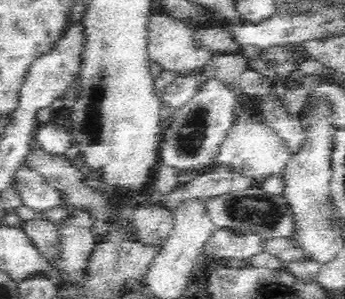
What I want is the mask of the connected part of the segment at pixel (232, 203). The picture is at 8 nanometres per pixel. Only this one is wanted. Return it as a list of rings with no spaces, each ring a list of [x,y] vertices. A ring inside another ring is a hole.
[[[253,187],[232,194],[214,196],[207,200],[206,207],[212,217],[215,227],[228,226],[237,232],[254,232],[266,239],[291,238],[299,234],[297,223],[294,221],[294,212],[289,201],[282,196],[271,196],[264,193],[261,188]]]

